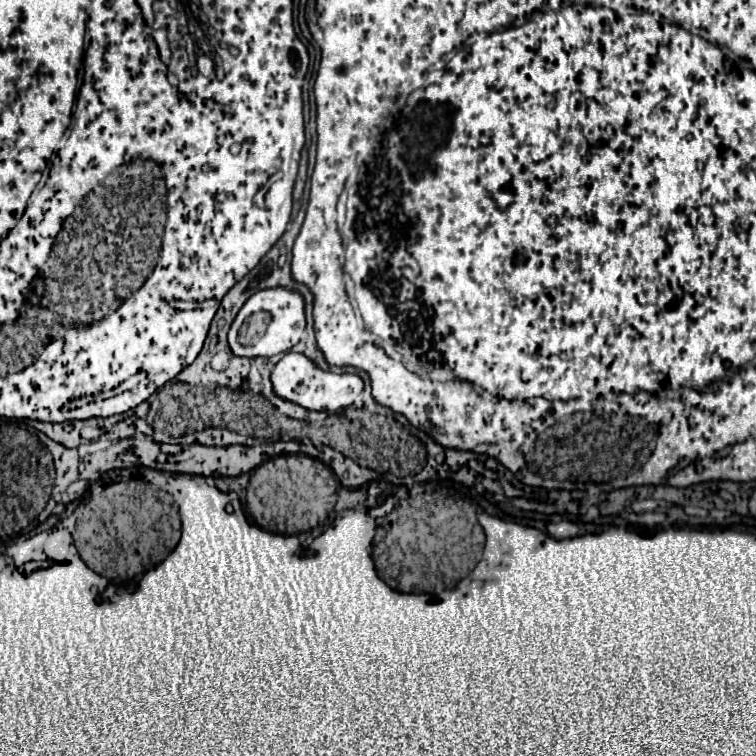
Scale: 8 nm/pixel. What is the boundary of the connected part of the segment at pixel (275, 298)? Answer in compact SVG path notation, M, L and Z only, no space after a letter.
M269 288L255 292L235 316L229 328L229 348L235 356L241 358L269 358L281 352L289 352L305 332L305 310L303 298L285 288Z

